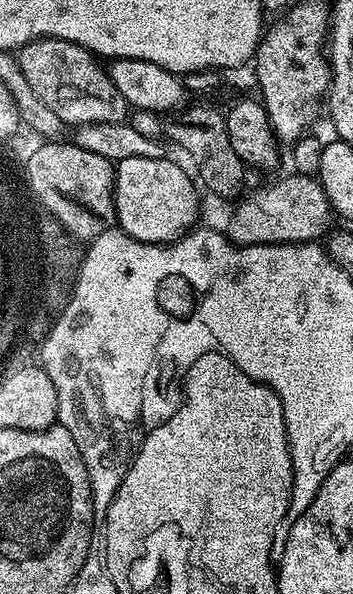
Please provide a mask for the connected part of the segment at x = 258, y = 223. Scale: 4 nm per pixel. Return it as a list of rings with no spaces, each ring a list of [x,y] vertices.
[[[292,172],[289,175],[269,186],[258,187],[253,194],[245,193],[235,203],[237,206],[224,228],[233,243],[242,247],[269,246],[275,242],[316,242],[333,229],[334,211],[320,181],[310,174]]]

